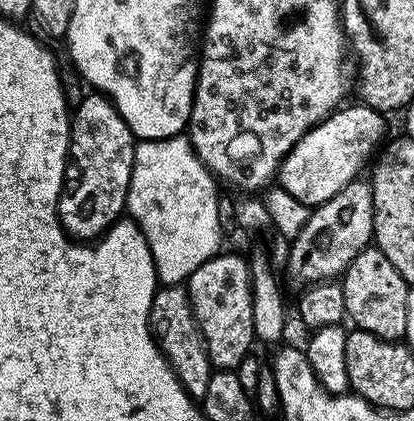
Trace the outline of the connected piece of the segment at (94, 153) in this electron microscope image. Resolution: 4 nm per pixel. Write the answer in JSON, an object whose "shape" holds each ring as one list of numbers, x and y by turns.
{"shape":[[103,94,91,95,77,108,75,105,70,116,64,187,56,204,60,225,77,242,91,242,103,236,125,215,137,145,112,101]]}

